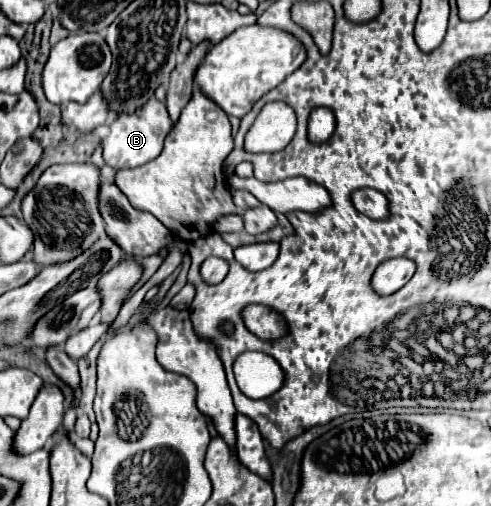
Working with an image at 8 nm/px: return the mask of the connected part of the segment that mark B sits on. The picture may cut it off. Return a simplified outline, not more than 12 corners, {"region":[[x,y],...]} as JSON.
{"region":[[164,103],[120,115],[104,161],[134,169],[162,153],[172,121]]}

